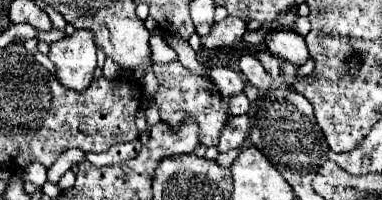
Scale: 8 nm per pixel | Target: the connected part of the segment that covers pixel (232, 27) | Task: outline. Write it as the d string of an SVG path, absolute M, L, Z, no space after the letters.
M227 16L225 20L213 24L211 32L207 36L201 36L201 46L217 50L221 46L233 46L237 40L241 40L241 36L247 30L247 22L245 20L237 20Z

